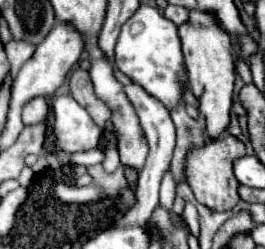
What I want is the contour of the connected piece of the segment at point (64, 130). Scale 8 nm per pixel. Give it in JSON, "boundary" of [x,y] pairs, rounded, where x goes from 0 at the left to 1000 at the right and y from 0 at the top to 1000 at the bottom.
{"boundary":[[[230,382],[192,414],[200,534],[230,606],[283,614],[374,590],[381,518],[351,494],[336,454],[268,390]]]}

